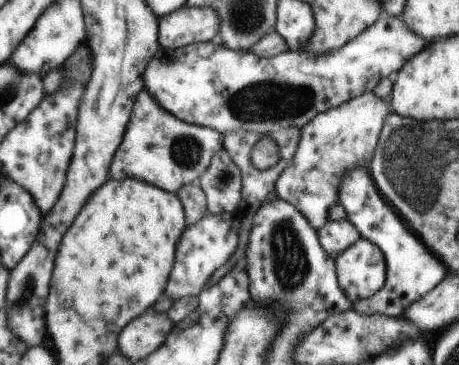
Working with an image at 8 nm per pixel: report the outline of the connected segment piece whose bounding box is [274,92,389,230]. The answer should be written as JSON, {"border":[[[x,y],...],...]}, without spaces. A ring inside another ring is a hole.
{"border":[[[367,92],[336,110],[315,116],[301,128],[295,157],[275,184],[276,196],[295,206],[320,230],[329,221],[328,210],[339,204],[339,186],[347,171],[368,171],[388,113],[386,101]]]}

